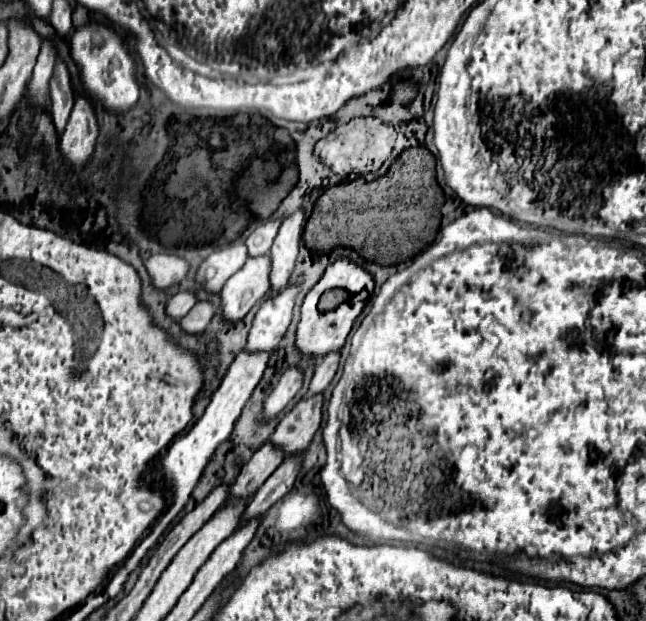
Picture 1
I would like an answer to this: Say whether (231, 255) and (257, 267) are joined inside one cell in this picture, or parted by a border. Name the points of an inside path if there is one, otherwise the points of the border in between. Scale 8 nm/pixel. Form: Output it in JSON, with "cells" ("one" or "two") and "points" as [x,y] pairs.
{"cells":"two","points":[[220,294],[226,282],[244,266],[249,257]]}

